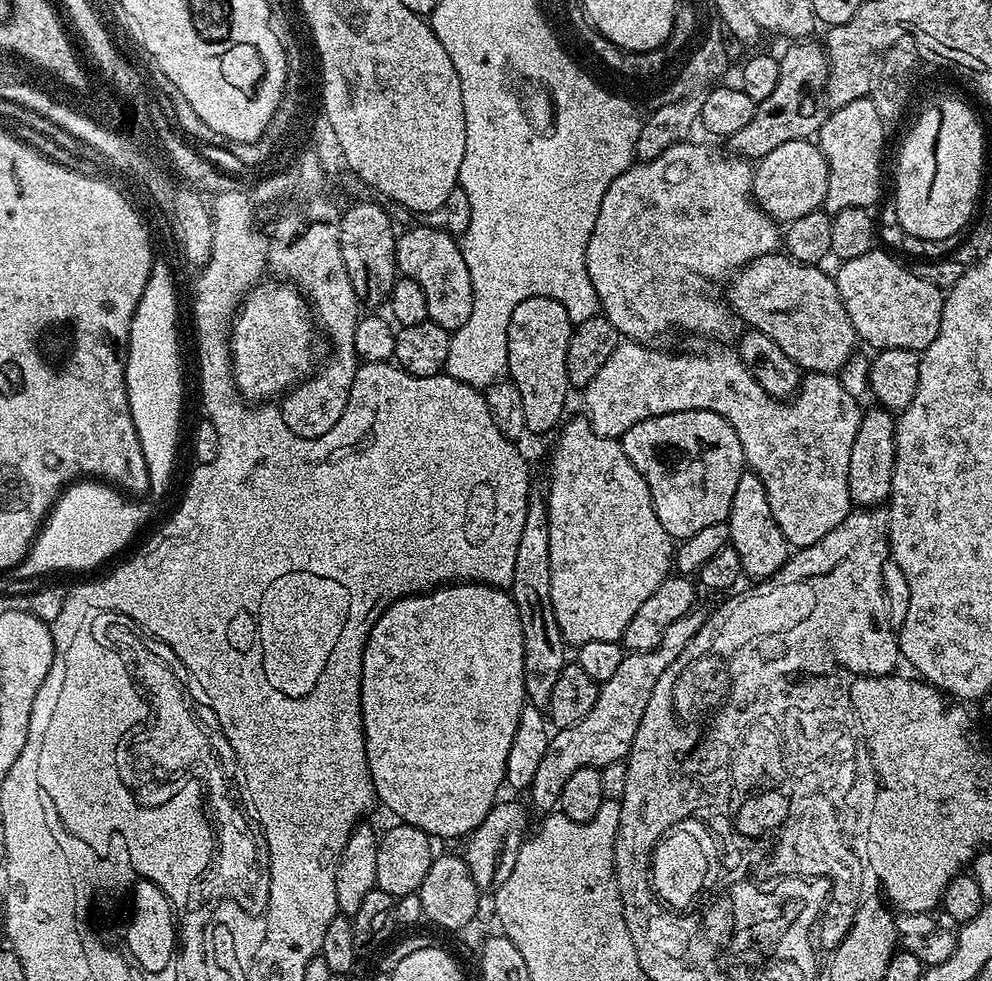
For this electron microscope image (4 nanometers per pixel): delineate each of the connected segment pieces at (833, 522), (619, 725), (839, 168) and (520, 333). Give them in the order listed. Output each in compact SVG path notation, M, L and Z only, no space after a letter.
M622 342L614 354L606 358L606 366L594 374L587 388L583 389L582 396L584 408L588 411L585 412L586 419L594 434L607 440L624 436L632 424L662 414L706 410L726 418L726 422L734 426L738 442L742 442L745 465L762 478L762 486L766 486L766 498L770 498L770 511L774 513L774 522L778 522L778 530L782 530L793 549L799 550L826 538L826 534L830 534L830 530L845 520L854 508L848 489L848 475L850 449L858 434L862 404L848 393L840 378L831 372L808 372L801 379L795 396L777 398L762 390L731 347L716 348L708 353L676 352L671 356L668 352L651 352L644 344Z
M700 610L690 611L678 618L678 622L670 622L670 626L666 626L666 634L662 634L662 642L657 648L650 652L628 652L622 658L618 670L614 670L612 677L600 685L600 693L594 706L590 706L590 714L569 728L559 729L549 739L546 755L534 773L534 782L526 790L526 796L532 799L533 809L536 807L540 814L551 813L559 805L562 786L566 786L566 778L570 778L574 770L602 769L610 762L627 757L638 734L642 714L646 714L646 702L650 702L650 694L658 678L670 666L670 662L674 662L674 658L686 650L705 619L705 613L700 613Z
M870 98L846 102L846 106L831 109L825 115L824 125L818 133L820 153L828 163L828 185L822 205L823 211L835 214L844 208L873 207L872 203L880 196L880 159L884 156L884 129L886 129L885 120L878 116L874 110L874 102Z
M545 296L518 302L518 306L514 306L514 314L510 314L507 375L512 384L518 386L518 394L522 394L522 411L526 413L529 433L548 432L565 419L564 403L570 393L566 378L566 346L573 327L571 318L566 314L566 306Z

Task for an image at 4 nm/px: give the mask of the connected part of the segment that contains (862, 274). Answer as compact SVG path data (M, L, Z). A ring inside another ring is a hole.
M880 251L867 252L862 258L850 258L839 265L840 269L834 272L838 294L857 337L872 350L901 348L919 354L938 334L945 293L925 278L918 278L907 263L899 264Z

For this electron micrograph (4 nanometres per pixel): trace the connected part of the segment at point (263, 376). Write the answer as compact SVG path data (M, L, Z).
M260 282L253 287L252 291L244 298L244 303L240 305L231 325L230 325L230 347L232 350L232 377L236 380L236 391L243 399L249 402L268 402L271 396L279 397L288 392L293 386L305 381L317 367L316 360L316 334L318 335L318 325L309 309L308 301L300 294L299 288L287 282L275 282L276 284L264 284Z

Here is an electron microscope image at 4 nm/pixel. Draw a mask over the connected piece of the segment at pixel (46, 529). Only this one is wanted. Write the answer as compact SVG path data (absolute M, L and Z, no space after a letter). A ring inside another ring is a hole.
M104 482L69 484L53 504L28 555L16 565L15 575L40 576L43 572L64 572L67 568L80 572L110 559L135 538L148 516L147 510L132 500L135 499Z

